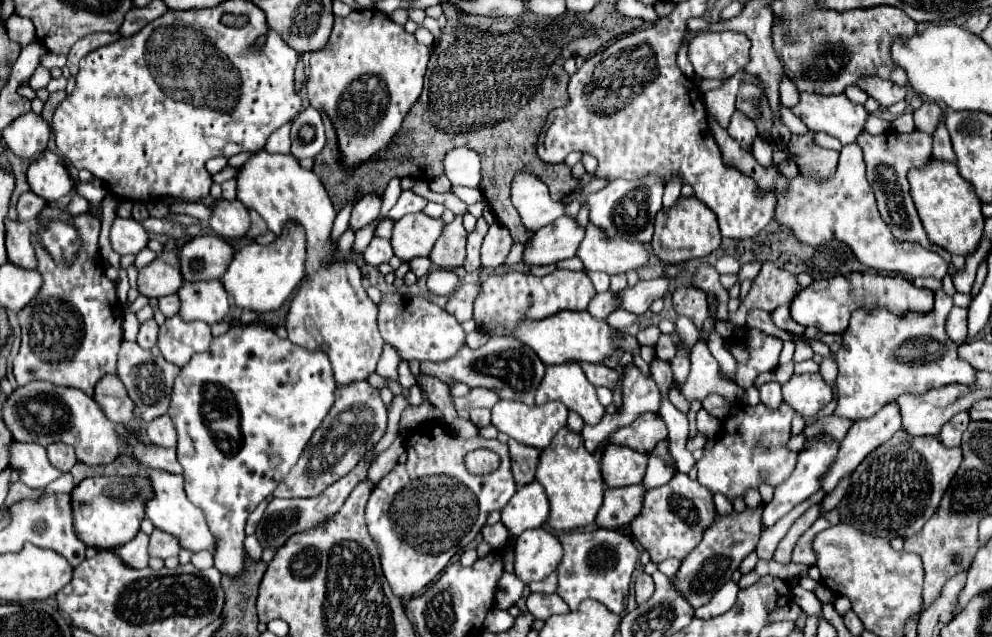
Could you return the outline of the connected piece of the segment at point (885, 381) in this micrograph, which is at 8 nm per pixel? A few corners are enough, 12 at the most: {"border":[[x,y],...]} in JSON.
{"border":[[936,291],[928,313],[856,309],[836,353],[836,417],[976,381]]}

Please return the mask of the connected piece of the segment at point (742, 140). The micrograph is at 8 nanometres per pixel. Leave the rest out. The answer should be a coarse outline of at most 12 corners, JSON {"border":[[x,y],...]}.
{"border":[[732,115],[728,135],[752,153],[758,129],[744,115]]}

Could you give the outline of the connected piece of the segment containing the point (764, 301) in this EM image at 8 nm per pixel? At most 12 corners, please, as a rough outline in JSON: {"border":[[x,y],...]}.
{"border":[[768,261],[732,315],[754,309],[772,313],[798,291],[796,275]]}

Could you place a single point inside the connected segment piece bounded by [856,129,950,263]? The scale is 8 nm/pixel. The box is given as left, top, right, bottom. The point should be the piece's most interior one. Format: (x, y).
(888, 157)

